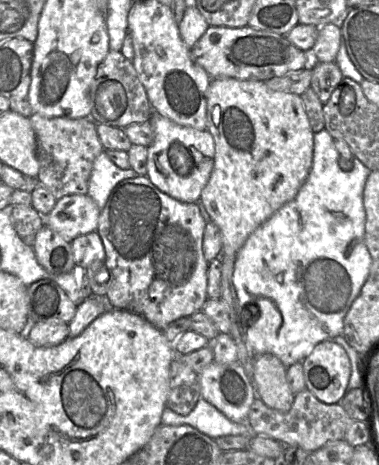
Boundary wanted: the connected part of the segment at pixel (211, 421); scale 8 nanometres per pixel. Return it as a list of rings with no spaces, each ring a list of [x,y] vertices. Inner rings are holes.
[[[200,397],[194,409],[188,415],[175,413],[165,407],[161,424],[167,426],[190,425],[201,433],[216,439],[228,435],[255,436],[248,422],[233,422],[216,407]]]

